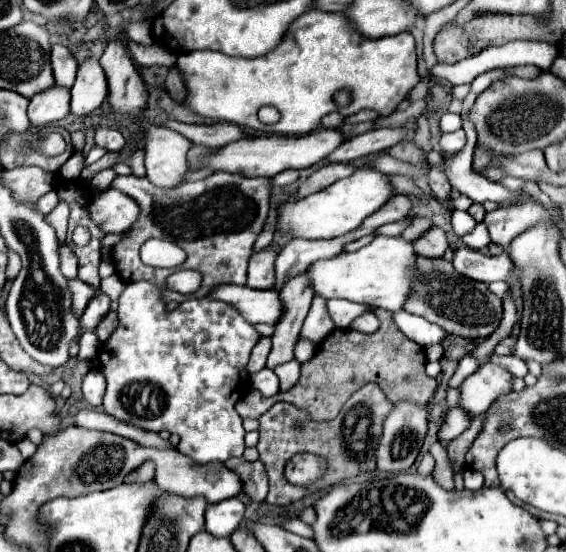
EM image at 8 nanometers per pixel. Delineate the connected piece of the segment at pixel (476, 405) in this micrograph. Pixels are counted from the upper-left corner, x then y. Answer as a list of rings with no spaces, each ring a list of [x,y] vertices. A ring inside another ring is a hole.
[[[485,363],[469,375],[459,387],[459,407],[471,419],[483,415],[489,405],[503,393],[511,391],[511,373],[499,365]]]

